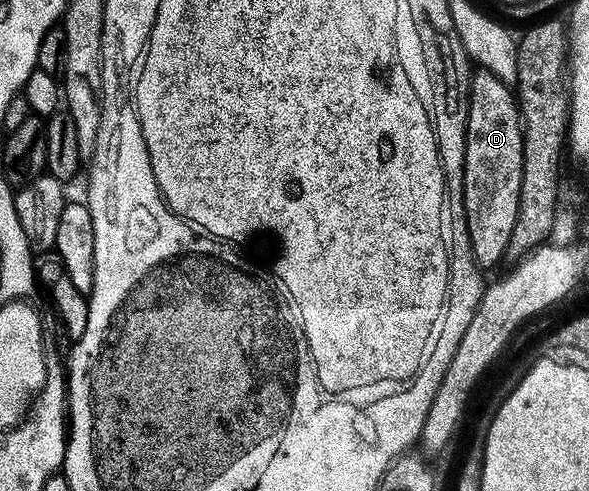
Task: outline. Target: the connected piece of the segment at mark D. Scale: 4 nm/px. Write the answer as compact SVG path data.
M477 69L469 78L463 185L459 190L463 193L471 251L482 271L490 271L506 260L507 243L511 243L511 231L515 231L515 219L519 215L524 142L521 107L514 90L495 79L491 71Z

